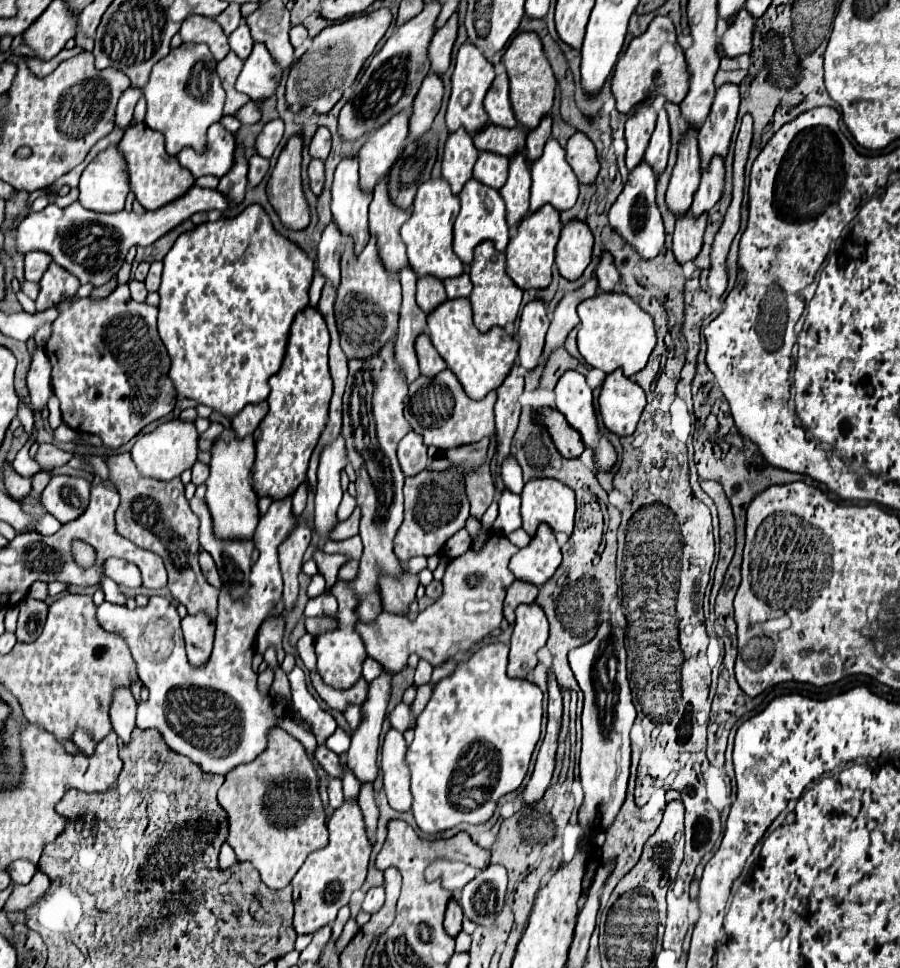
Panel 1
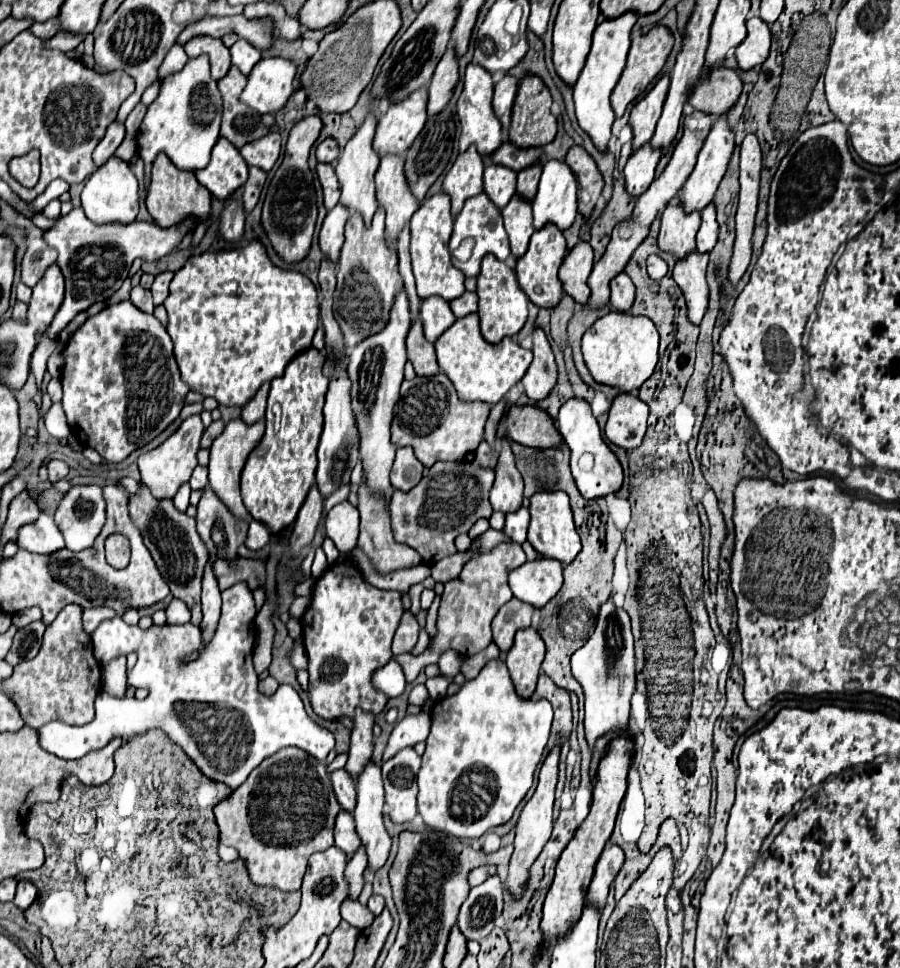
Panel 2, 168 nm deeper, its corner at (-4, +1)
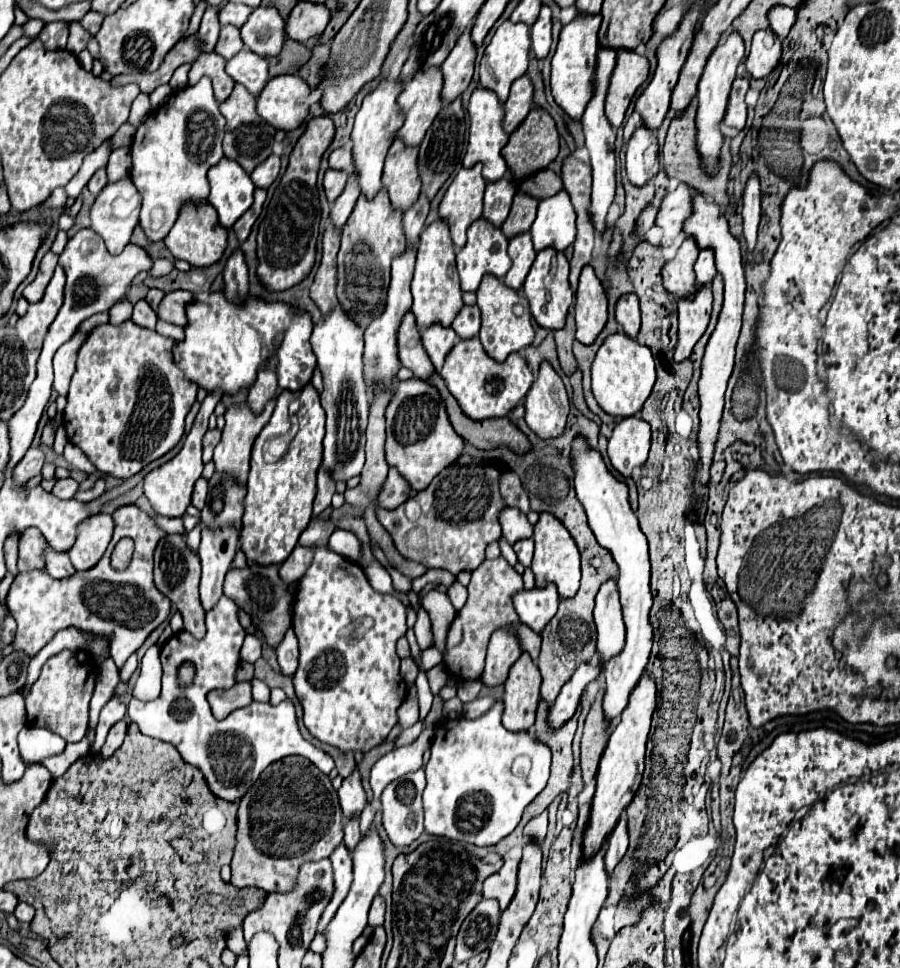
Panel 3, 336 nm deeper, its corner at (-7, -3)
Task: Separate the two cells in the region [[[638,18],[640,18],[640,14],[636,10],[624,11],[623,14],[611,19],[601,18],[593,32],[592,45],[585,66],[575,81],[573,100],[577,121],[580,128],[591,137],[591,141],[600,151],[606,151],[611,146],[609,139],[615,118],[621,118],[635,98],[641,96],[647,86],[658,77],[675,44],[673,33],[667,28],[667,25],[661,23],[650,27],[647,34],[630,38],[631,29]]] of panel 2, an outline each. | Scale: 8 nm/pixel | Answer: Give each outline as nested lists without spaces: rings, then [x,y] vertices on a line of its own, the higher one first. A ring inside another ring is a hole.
[[[636,10],[624,11],[623,14],[611,19],[601,18],[593,32],[592,45],[585,66],[575,81],[573,100],[577,121],[600,151],[606,151],[611,146],[611,126],[616,116],[611,107],[610,96],[623,73],[631,47],[631,29],[638,18],[640,14]]]
[[[661,23],[650,27],[647,34],[632,39],[623,73],[610,96],[611,107],[616,118],[621,118],[635,98],[641,96],[647,86],[658,77],[672,52],[671,50],[673,50],[674,44],[673,33],[667,28],[667,25]]]

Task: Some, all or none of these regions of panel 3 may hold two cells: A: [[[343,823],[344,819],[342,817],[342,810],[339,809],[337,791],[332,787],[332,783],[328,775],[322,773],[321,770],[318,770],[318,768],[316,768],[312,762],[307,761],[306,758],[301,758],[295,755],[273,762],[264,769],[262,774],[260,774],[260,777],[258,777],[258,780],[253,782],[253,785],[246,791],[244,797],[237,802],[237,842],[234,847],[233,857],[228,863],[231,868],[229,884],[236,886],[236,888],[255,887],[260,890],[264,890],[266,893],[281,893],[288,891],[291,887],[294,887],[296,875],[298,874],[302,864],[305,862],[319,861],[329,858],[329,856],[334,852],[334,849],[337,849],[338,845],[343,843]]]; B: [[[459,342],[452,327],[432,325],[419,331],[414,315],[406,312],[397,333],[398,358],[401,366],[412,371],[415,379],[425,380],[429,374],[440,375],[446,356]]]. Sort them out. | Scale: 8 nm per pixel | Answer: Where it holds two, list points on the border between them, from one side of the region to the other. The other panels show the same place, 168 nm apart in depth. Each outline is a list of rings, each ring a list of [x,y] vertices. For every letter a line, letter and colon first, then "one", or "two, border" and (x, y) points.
A: one
B: two, border (421, 331), (419, 334), (421, 344), (435, 372)

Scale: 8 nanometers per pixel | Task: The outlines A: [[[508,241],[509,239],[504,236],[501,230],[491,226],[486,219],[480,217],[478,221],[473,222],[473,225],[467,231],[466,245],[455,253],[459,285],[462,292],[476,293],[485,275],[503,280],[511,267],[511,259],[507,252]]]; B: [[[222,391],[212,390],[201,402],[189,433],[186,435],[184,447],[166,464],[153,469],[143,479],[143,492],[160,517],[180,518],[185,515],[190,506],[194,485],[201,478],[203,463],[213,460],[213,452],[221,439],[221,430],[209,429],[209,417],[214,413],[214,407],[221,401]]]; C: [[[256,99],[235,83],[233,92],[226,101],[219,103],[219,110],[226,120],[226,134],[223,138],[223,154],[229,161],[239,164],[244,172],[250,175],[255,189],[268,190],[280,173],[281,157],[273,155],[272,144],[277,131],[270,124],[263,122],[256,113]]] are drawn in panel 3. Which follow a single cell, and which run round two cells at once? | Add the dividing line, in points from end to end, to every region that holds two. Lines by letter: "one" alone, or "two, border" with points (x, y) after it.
A: one
B: two, border (208, 428), (201, 439), (203, 462)
C: two, border (272, 155), (260, 164), (249, 174)

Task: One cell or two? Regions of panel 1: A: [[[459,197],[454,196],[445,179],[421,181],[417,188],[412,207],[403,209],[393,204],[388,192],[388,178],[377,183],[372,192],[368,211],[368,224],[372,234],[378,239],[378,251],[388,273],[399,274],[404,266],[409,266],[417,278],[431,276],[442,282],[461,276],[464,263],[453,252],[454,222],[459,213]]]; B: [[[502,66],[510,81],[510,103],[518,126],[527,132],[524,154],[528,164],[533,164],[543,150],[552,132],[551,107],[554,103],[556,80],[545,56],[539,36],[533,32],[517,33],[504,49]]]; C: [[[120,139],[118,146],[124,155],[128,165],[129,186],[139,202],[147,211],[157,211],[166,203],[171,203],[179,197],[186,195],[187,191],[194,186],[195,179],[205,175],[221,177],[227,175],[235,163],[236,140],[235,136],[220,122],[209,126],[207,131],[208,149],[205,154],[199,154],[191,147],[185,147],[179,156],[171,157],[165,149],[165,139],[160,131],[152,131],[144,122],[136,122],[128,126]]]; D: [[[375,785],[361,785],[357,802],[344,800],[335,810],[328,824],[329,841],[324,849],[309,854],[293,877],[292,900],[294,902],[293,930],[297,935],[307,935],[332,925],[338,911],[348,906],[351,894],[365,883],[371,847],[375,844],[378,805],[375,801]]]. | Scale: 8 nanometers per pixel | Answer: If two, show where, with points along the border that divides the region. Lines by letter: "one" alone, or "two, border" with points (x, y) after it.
A: two, border (412, 207), (410, 214), (399, 228), (408, 265)
B: two, border (549, 116), (547, 115), (527, 132)
C: two, border (176, 157), (185, 167), (195, 178)
D: two, border (357, 802), (363, 816), (366, 837), (372, 845)

